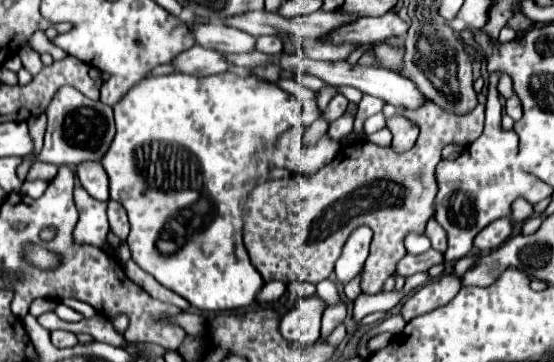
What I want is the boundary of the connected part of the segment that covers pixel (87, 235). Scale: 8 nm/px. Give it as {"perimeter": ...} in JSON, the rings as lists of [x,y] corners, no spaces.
{"perimeter":[[[76,186],[74,202],[80,212],[80,220],[72,234],[74,244],[106,248],[108,232],[110,232],[108,218],[106,218],[106,202],[94,200],[82,186]]]}

